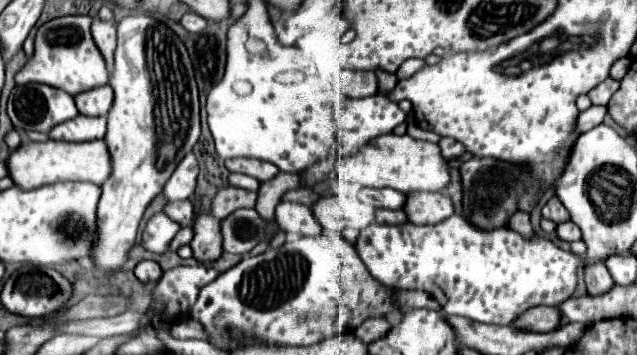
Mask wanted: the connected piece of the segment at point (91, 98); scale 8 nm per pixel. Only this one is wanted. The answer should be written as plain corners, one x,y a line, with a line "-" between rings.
111,86
93,88
89,92
81,92
75,96
75,104
79,114
85,116
107,116
111,104
113,104
113,90

